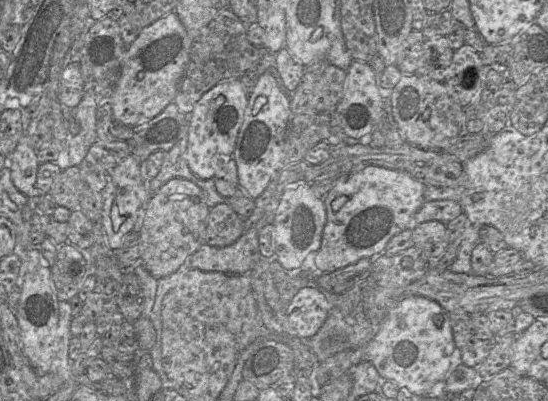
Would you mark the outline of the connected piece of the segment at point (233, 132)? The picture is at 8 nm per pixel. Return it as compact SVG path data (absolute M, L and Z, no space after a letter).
M239 78L224 80L203 94L191 114L185 114L189 122L186 161L198 178L213 179L233 159L248 95Z

